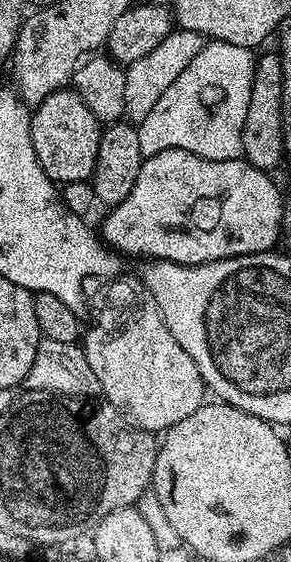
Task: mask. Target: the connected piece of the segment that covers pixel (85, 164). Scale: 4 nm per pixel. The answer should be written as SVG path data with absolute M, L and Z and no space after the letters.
M70 87L48 95L48 99L33 106L30 114L30 134L36 159L44 175L48 175L48 179L59 186L93 178L102 131L103 126L96 115L88 111L88 103L84 103L84 99L80 99L80 95Z

